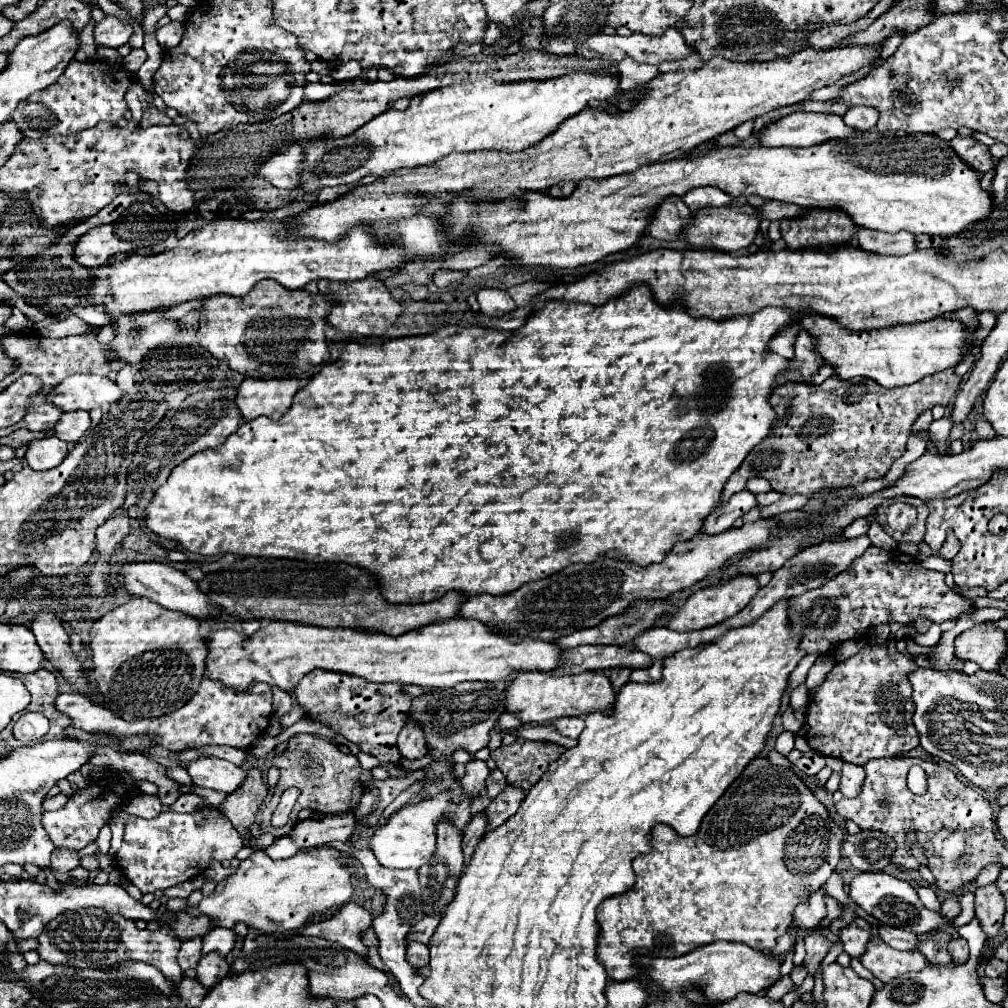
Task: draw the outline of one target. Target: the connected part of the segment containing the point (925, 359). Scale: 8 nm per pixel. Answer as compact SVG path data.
M806 314L806 318L800 318L792 326L780 330L770 340L768 350L780 354L786 360L794 360L794 342L802 330L806 330L814 338L814 348L818 348L818 356L824 360L824 364L834 368L834 374L840 380L852 380L856 376L864 376L876 380L884 388L914 384L930 374L952 368L970 350L970 344L964 344L966 328L958 320L936 318L928 322L896 324L880 330L876 328L876 330L854 332L840 326L834 318L818 314Z

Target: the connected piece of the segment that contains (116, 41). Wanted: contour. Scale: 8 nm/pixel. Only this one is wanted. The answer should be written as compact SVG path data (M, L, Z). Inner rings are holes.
M106 16L94 28L96 44L112 46L112 48L120 48L122 44L128 44L132 34L134 34L134 28L128 22L122 22L120 18L116 18L116 16Z

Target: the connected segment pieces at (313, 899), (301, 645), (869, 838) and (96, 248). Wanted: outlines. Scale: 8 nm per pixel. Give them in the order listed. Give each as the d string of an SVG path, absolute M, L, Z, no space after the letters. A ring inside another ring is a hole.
M312 848L308 852L298 852L292 858L286 860L272 860L266 856L264 850L254 850L250 858L240 862L236 874L230 878L222 880L216 890L210 896L204 896L198 906L186 906L184 912L190 916L208 916L212 928L222 926L222 928L234 928L238 922L244 922L248 928L260 930L260 932L288 932L288 930L298 930L302 928L314 914L320 914L330 908L340 908L352 894L352 884L350 884L350 872L346 864L340 860L340 850L334 848Z
M448 618L420 626L402 636L378 632L356 632L350 628L318 628L292 622L264 622L258 632L246 636L232 628L214 630L206 636L208 656L204 678L218 680L232 690L248 690L254 682L266 682L288 694L308 672L320 668L360 676L362 680L386 684L416 684L422 688L452 688L466 680L498 680L524 670L548 672L560 662L560 648L542 640L522 640L512 644L504 636L490 632L478 620Z
M862 830L854 836L844 836L842 852L854 868L862 872L880 872L890 864L896 844L890 836L876 830Z
M98 226L88 230L74 244L74 260L86 268L98 268L124 250L122 238L112 232L114 226Z

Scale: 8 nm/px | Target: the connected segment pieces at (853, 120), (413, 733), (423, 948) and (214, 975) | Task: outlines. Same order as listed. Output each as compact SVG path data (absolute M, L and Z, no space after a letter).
M852 106L844 116L844 124L856 130L872 130L876 122L878 122L878 112L876 108L868 106Z
M406 722L402 732L398 734L396 748L398 748L398 752L400 752L400 756L404 760L418 760L418 758L422 758L428 752L428 748L424 744L422 728L418 724Z
M410 942L408 944L408 962L414 968L426 968L428 966L428 946L422 942Z
M206 954L206 956L202 956L196 972L198 972L200 984L206 986L206 988L212 988L230 972L230 966L228 966L224 956L220 956L220 954Z

